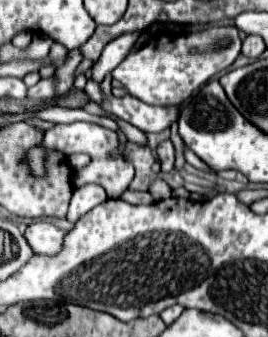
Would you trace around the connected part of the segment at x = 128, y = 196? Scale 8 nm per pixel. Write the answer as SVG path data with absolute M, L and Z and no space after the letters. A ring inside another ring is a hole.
M126 190L120 198L124 202L128 202L128 204L152 204L154 202L150 192L132 192L132 190Z

